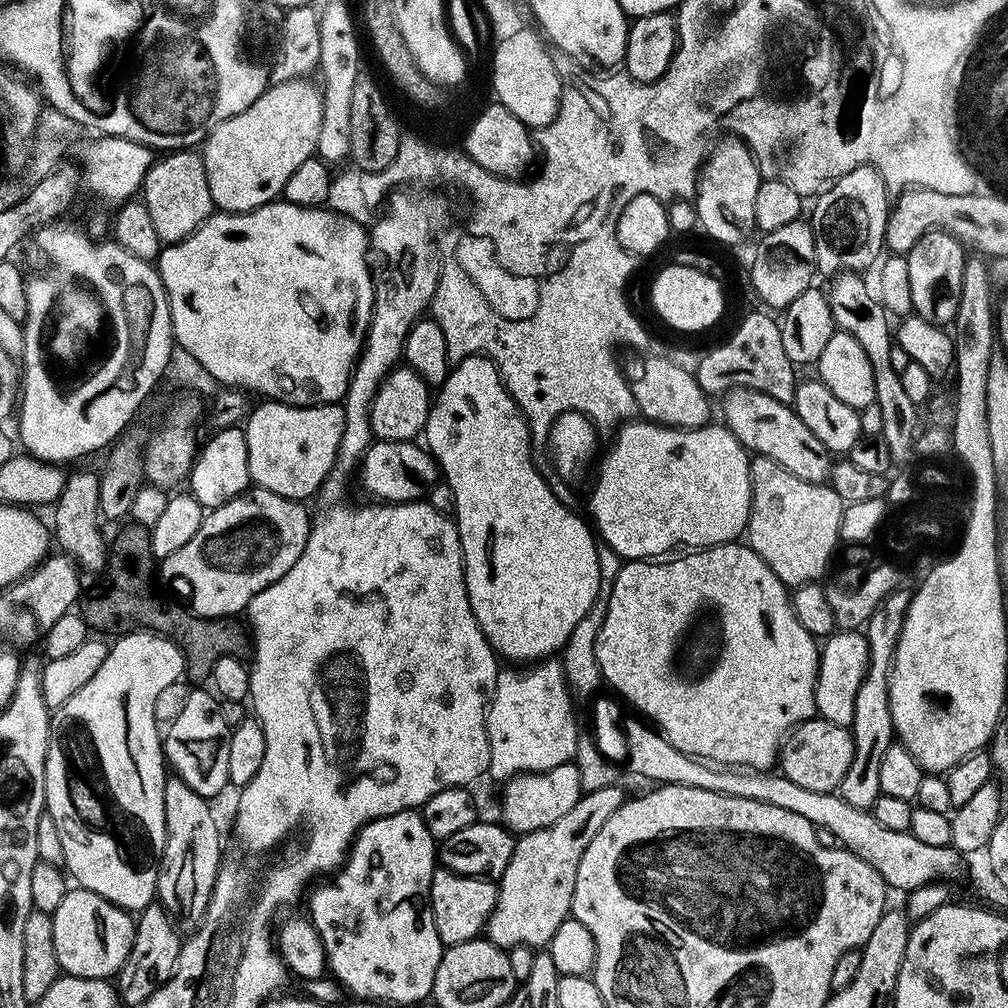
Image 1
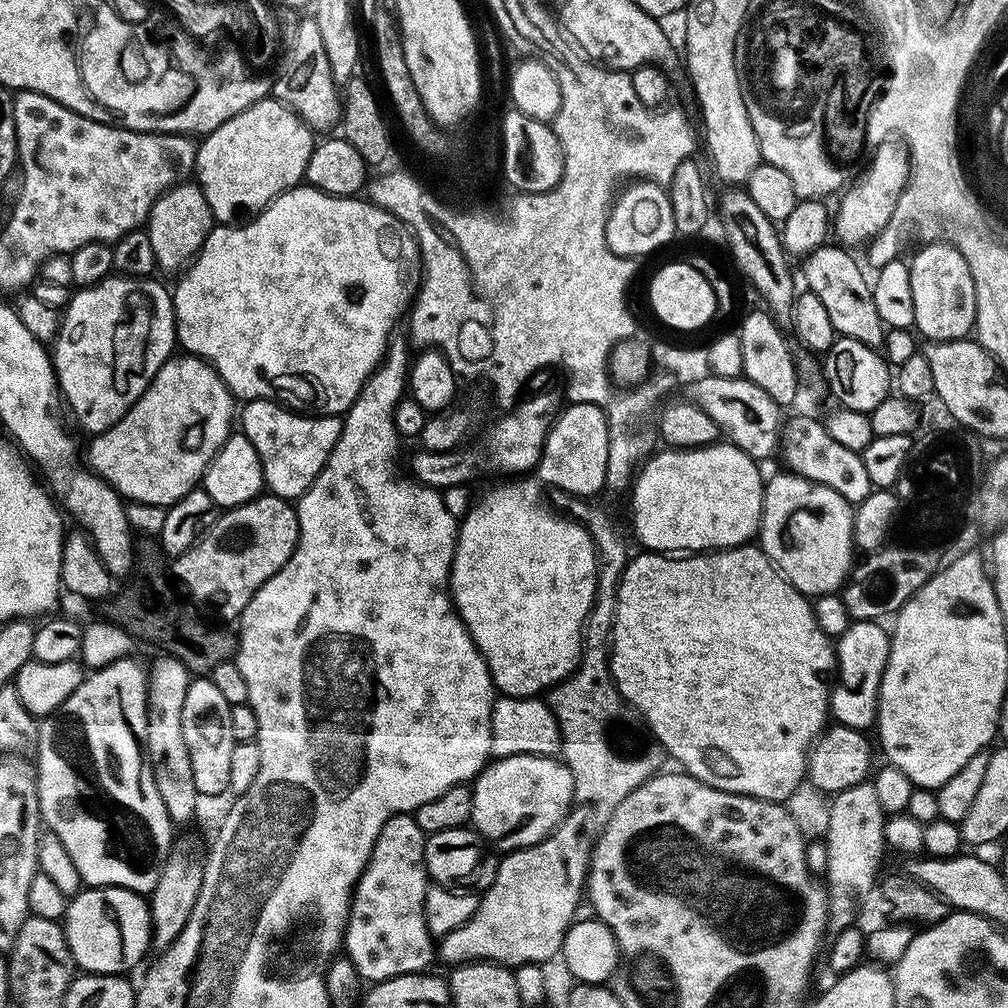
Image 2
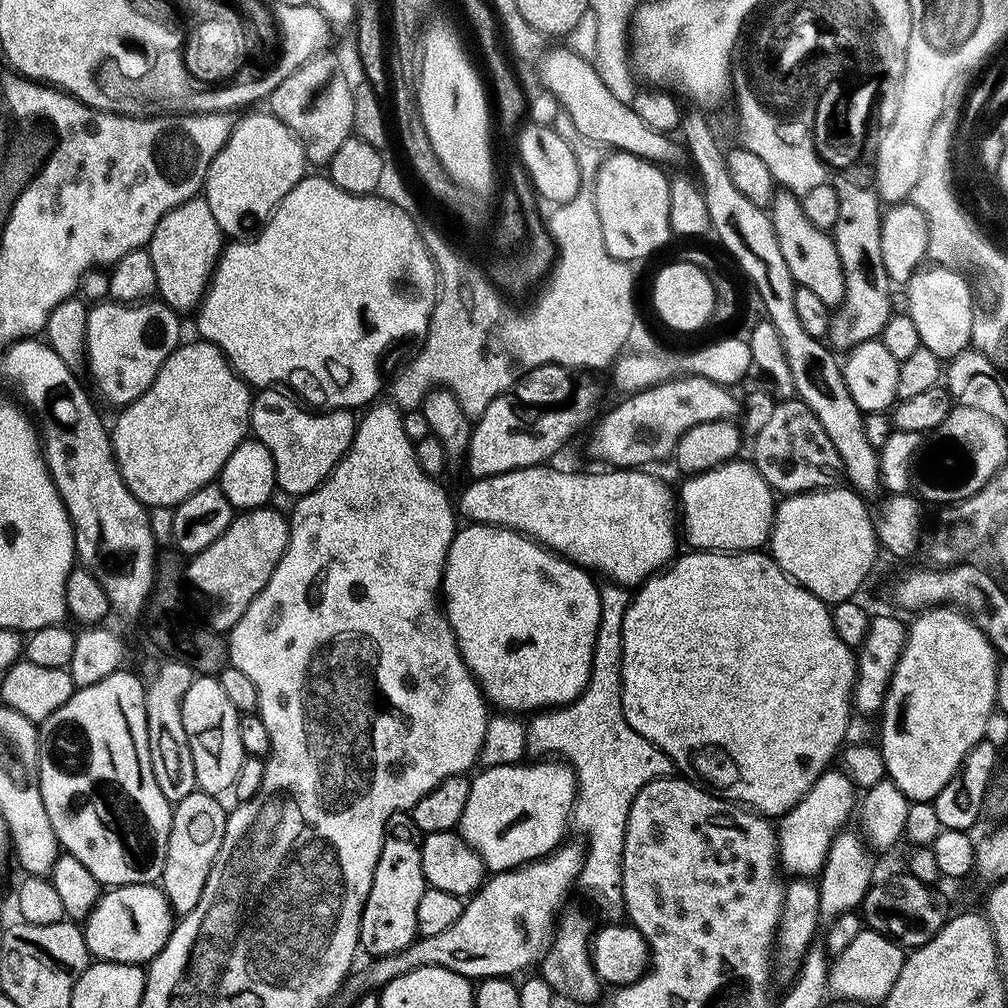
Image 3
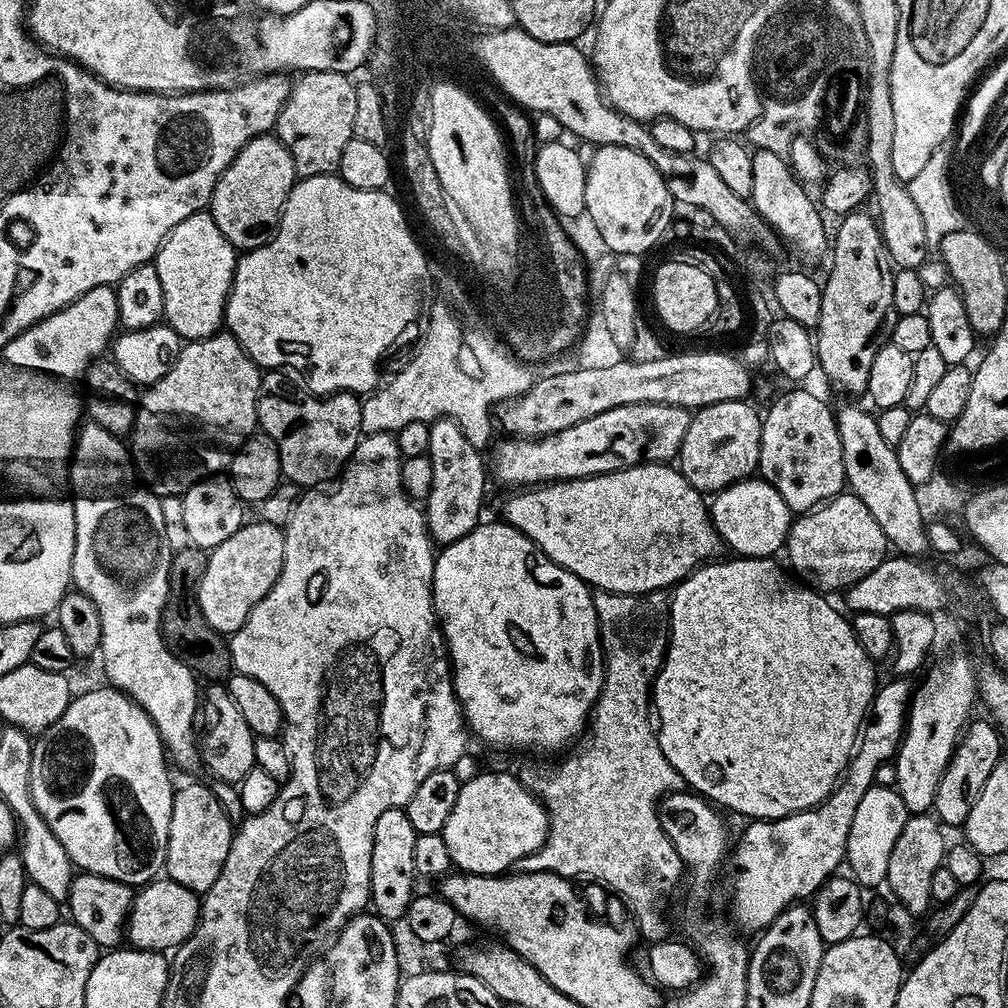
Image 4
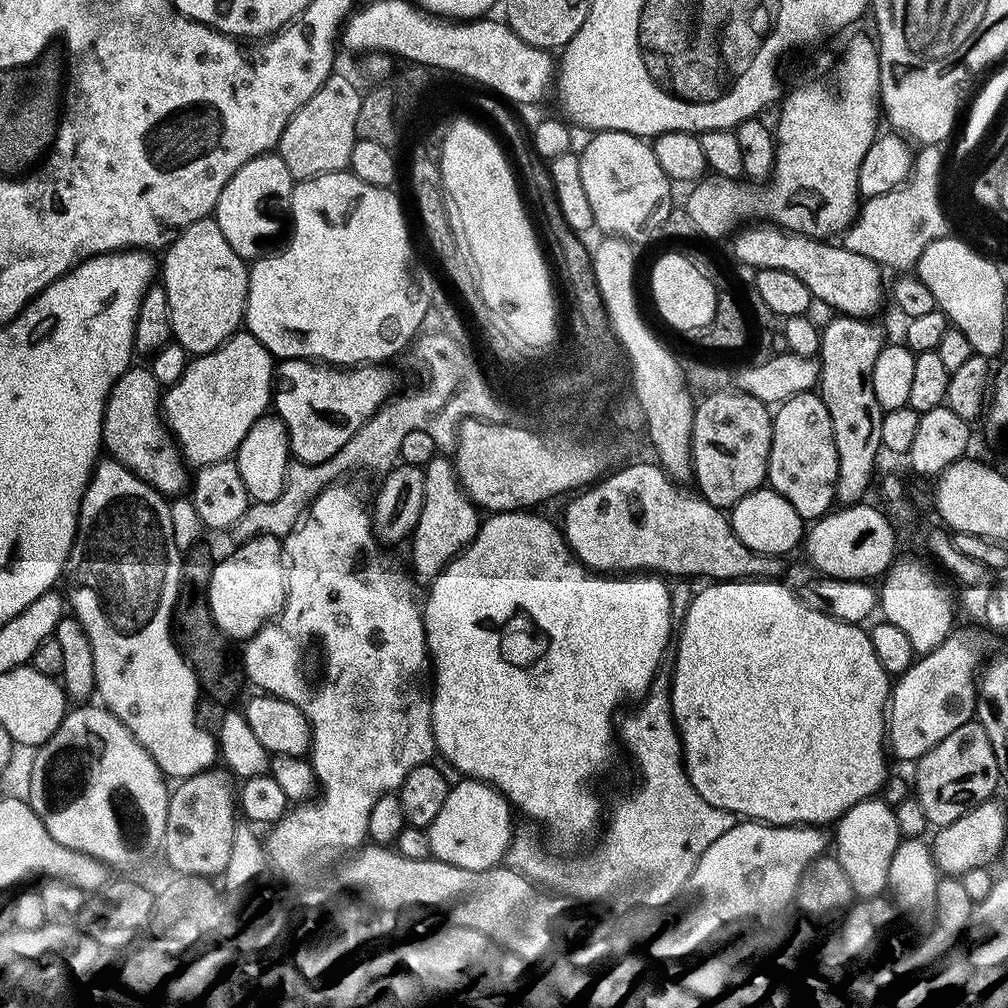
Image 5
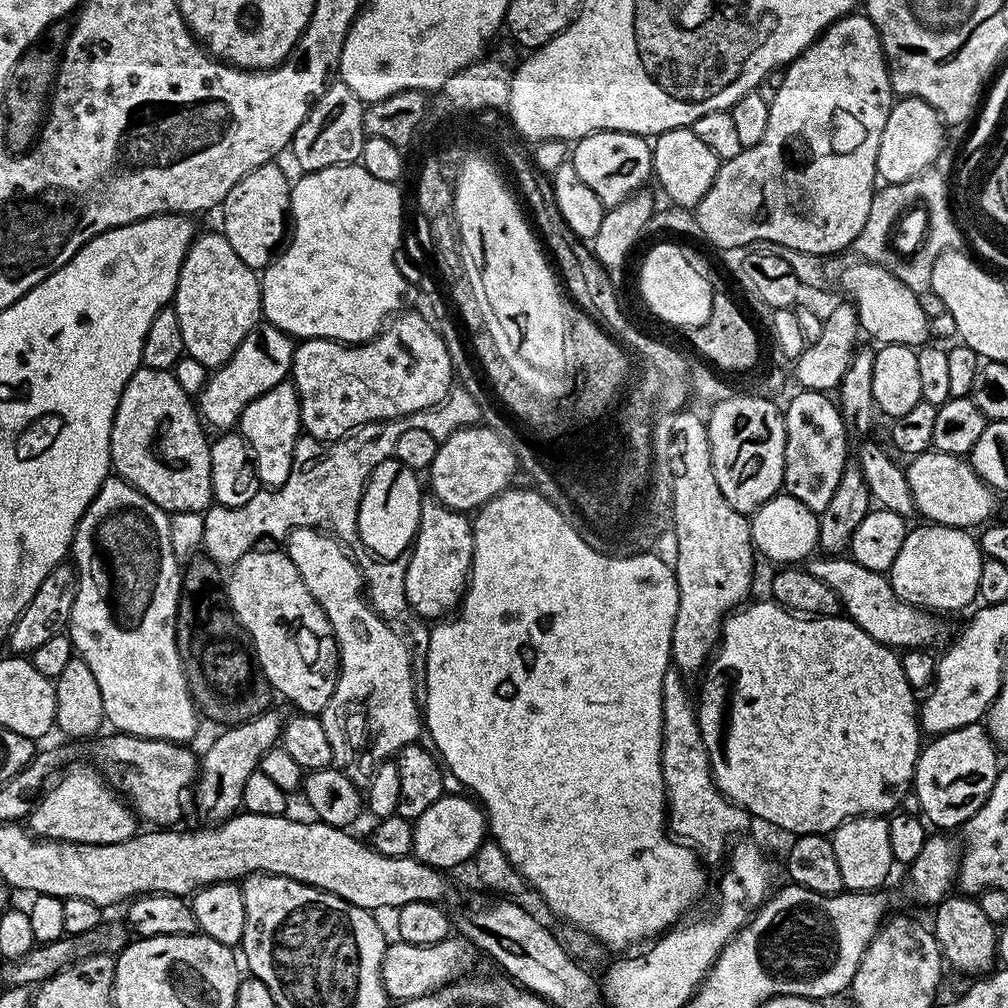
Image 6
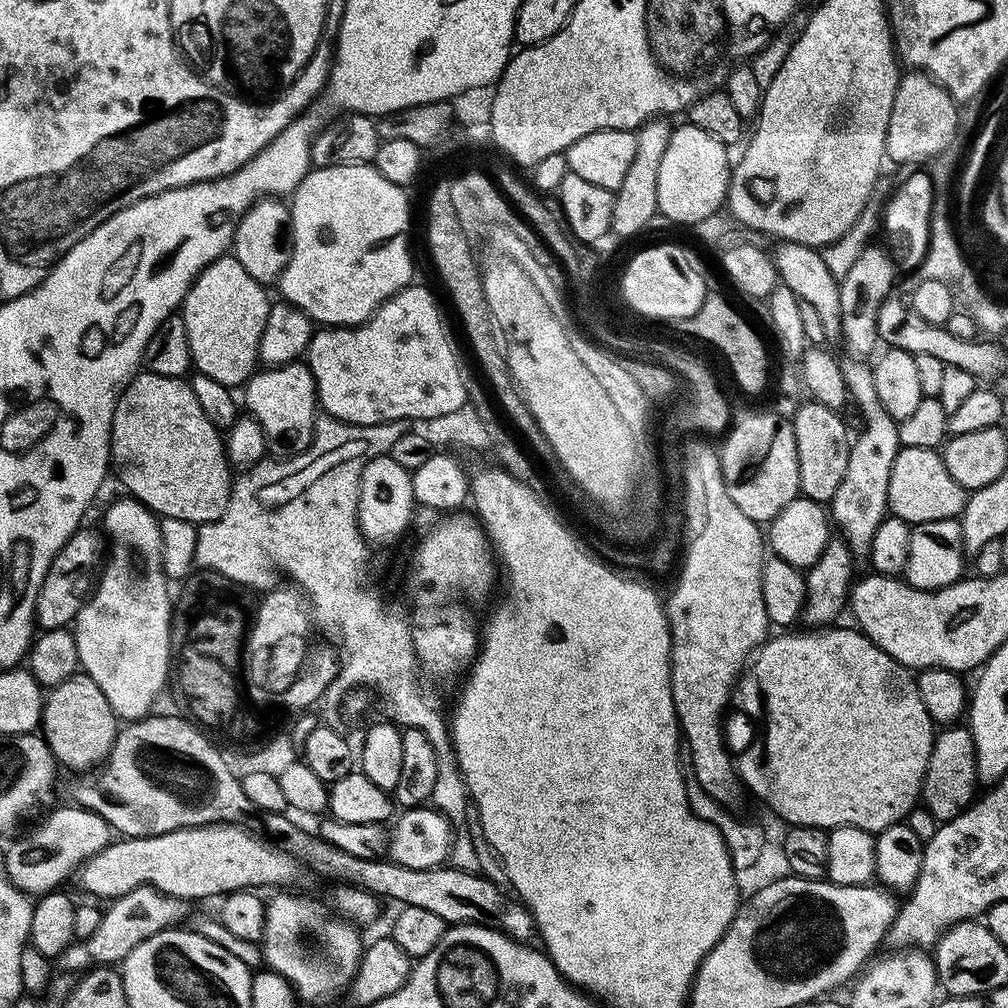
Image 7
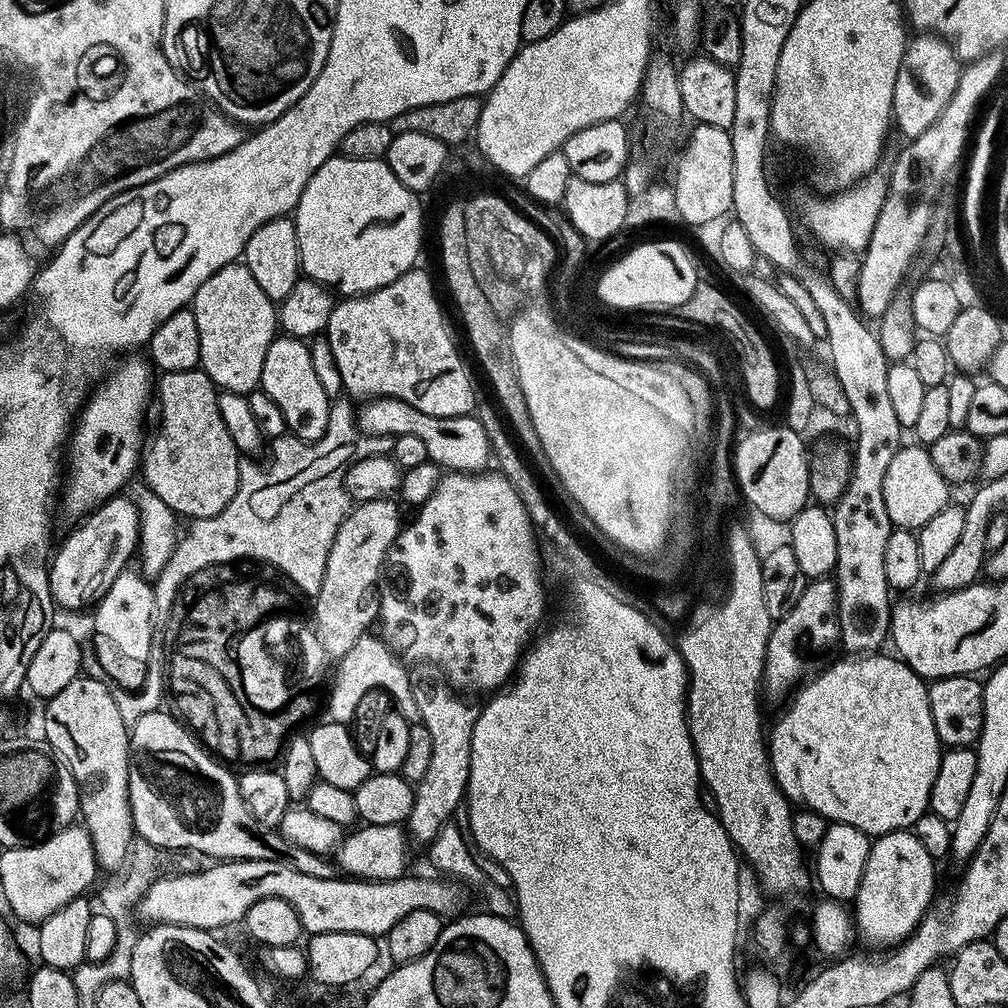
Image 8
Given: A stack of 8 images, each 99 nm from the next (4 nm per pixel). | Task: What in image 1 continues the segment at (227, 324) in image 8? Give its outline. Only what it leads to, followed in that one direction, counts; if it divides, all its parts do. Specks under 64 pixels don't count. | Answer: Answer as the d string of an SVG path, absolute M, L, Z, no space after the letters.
M172 150L164 161L157 163L146 174L142 199L150 210L154 230L165 245L177 244L195 230L203 220L213 215L214 205L206 178L204 157L196 150Z

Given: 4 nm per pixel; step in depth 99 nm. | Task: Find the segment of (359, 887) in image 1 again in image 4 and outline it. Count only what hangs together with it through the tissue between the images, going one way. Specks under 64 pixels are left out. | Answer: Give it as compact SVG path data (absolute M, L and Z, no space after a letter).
M402 808L385 810L374 826L372 843L372 895L371 907L375 915L385 922L403 921L408 904L414 895L412 883L418 880L416 874L416 837L418 833L410 826L407 811Z

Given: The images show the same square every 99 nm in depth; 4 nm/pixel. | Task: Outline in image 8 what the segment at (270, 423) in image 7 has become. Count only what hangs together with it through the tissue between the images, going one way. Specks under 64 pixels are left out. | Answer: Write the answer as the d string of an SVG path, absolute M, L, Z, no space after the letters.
M277 335L266 350L266 362L262 362L260 388L282 410L284 427L298 438L319 437L321 428L328 422L330 396L316 373L312 352L299 336Z

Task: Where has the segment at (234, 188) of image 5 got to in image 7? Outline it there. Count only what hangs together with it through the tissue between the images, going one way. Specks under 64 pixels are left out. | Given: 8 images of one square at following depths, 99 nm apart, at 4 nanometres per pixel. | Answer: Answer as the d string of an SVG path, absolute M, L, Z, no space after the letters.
M261 198L236 223L231 255L242 262L242 270L260 284L275 285L292 256L292 209L283 199Z

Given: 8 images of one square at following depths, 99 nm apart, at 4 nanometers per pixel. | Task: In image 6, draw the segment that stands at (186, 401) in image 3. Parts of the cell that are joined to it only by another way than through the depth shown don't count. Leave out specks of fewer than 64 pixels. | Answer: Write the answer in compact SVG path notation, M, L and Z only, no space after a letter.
M257 323L250 334L242 338L232 357L209 375L204 389L198 393L198 412L203 423L208 426L213 424L218 428L216 430L231 429L239 421L242 410L246 410L246 406L254 402L254 398L266 394L266 390L289 379L295 349L293 337L270 323Z

